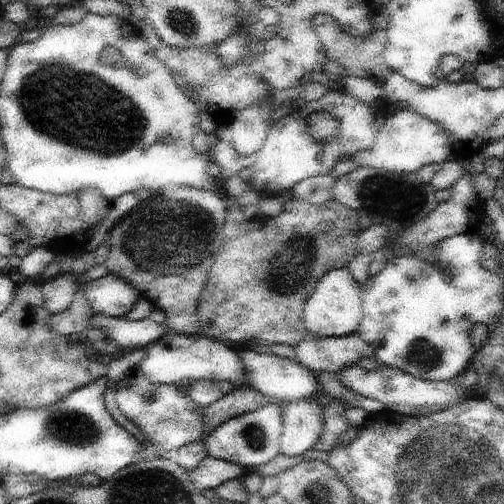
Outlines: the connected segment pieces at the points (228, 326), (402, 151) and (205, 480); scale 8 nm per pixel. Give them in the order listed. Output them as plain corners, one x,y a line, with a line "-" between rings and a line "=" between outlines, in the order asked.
228,195
224,202
227,207
224,244
210,268
210,276
198,304
200,335
234,348
248,342
248,349
251,344
288,344
296,349
302,338
309,334
303,315
318,282
328,272
348,267
358,252
358,238
362,232
358,212
335,199
322,205
291,199
276,218
262,215
248,220
234,196
=
398,108
394,116
381,120
379,130
370,150
360,150
352,156
352,162
359,167
390,170
390,172
418,173
424,166
442,164
455,156
446,130
428,118
423,118
413,109
=
206,456
194,472
189,472
189,476
200,491
206,489
215,491
232,478
244,477
247,471
247,468
238,464

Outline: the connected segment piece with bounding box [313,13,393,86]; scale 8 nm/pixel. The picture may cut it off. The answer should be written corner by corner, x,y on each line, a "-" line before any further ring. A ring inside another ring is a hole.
316,14
313,20
313,28
318,38
324,46
327,61
336,61
344,68
342,76
354,76
360,78
370,78
381,86
390,76
392,70
384,60
384,50
386,49
386,30
375,30
368,38
350,36
348,32
341,30
330,14

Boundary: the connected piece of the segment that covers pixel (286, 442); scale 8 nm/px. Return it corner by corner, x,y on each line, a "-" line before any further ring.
304,398
283,409
283,432
280,452
295,457
313,449
324,434
325,400

